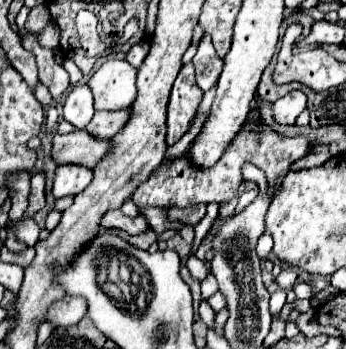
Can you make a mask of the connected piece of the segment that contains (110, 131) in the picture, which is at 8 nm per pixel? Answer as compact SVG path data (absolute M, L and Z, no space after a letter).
M130 108L128 110L118 110L118 112L96 112L90 124L86 126L88 134L94 134L94 138L100 140L110 140L114 138L122 126L130 118Z

